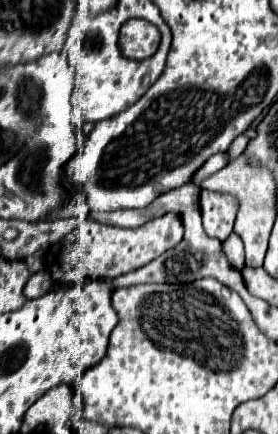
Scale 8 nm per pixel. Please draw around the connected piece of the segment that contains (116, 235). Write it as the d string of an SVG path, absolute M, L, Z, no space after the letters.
M168 213L138 229L122 229L114 225L102 225L98 221L84 221L74 231L70 231L62 243L50 247L46 257L46 269L52 275L54 283L66 285L74 283L76 279L104 279L104 277L120 277L132 273L162 253L176 246L184 235L182 221Z

